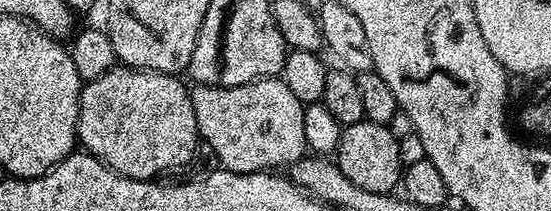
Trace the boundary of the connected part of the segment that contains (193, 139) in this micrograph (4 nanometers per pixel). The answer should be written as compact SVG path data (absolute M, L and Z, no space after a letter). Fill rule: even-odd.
M116 67L105 71L105 75L101 75L97 79L86 82L82 86L79 94L79 132L77 141L86 152L93 154L98 161L104 161L113 171L117 171L121 175L125 175L129 179L137 179L138 181L150 181L158 178L158 173L167 173L182 169L183 165L193 155L196 145L199 144L201 138L199 128L197 127L197 119L193 115L193 103L188 86L183 86L179 82L178 76L170 73L152 73L149 69L133 69L130 67Z

